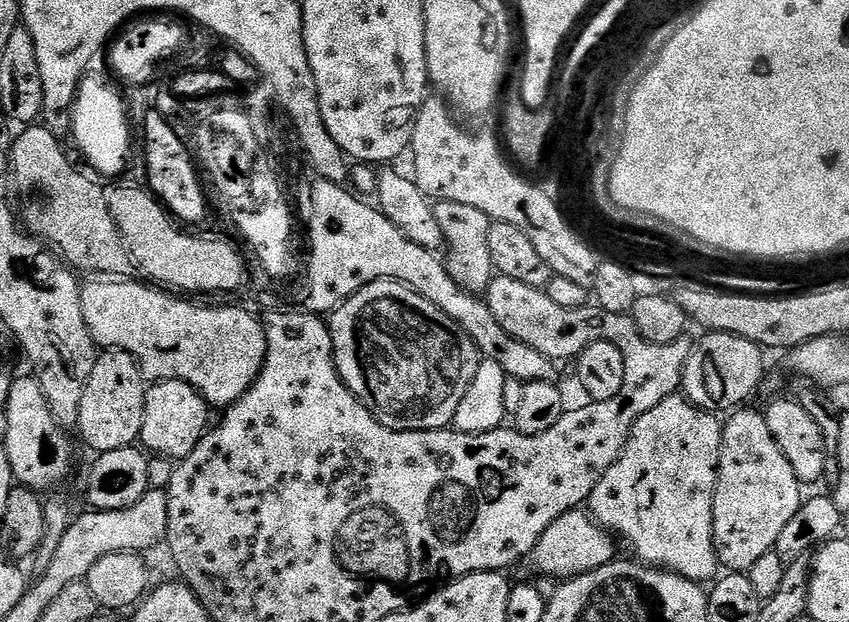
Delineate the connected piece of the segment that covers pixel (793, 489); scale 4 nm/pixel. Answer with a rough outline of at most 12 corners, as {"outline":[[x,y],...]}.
{"outline":[[767,415],[723,421],[716,559],[747,574],[806,496]]}

